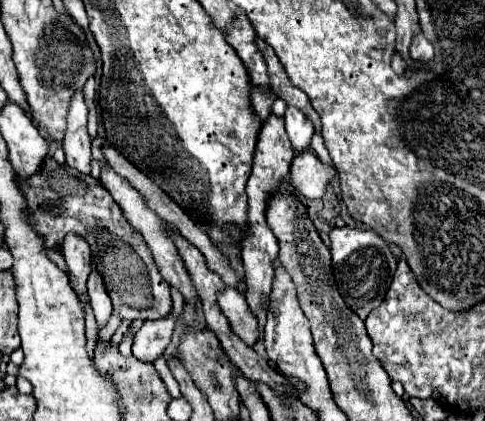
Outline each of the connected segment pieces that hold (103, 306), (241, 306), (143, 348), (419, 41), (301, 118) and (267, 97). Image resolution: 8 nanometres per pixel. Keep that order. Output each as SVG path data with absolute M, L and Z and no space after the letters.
M92 271L88 277L88 295L90 295L94 315L96 315L98 329L104 329L112 315L112 303L110 303L110 297L104 289L104 283L102 283L102 277L98 275L98 271Z
M224 287L218 293L218 305L226 319L230 321L232 331L248 345L252 347L258 339L258 321L254 319L246 299L242 293L238 293L232 287Z
M171 288L171 297L172 310L170 315L160 319L160 321L146 321L142 325L142 329L134 335L132 353L142 363L154 363L164 353L168 343L172 341L176 321L184 308L184 298L181 292L174 288Z
M418 33L418 35L414 35L414 39L412 39L410 55L412 55L412 59L416 59L416 61L432 61L432 59L434 59L434 47L430 45L430 41L428 41L422 33Z
M288 107L286 115L284 115L284 121L286 121L286 131L288 131L288 137L292 141L292 147L298 153L310 149L314 127L306 119L306 115L300 109L296 109L296 107Z
M256 87L256 89L252 89L252 93L250 93L250 99L252 99L252 103L256 103L256 115L260 117L260 119L264 120L272 113L272 103L274 103L274 99L276 99L276 95L272 93L272 89L262 89L262 87Z

